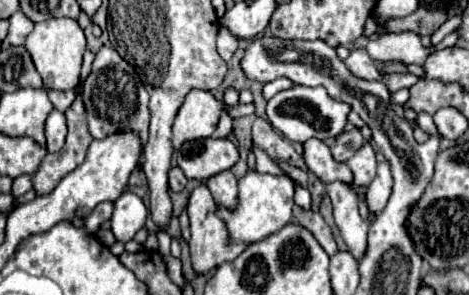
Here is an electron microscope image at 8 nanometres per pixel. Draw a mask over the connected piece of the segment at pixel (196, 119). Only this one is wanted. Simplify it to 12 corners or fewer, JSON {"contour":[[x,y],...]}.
{"contour":[[193,89],[175,117],[173,147],[211,137],[223,105]]}

